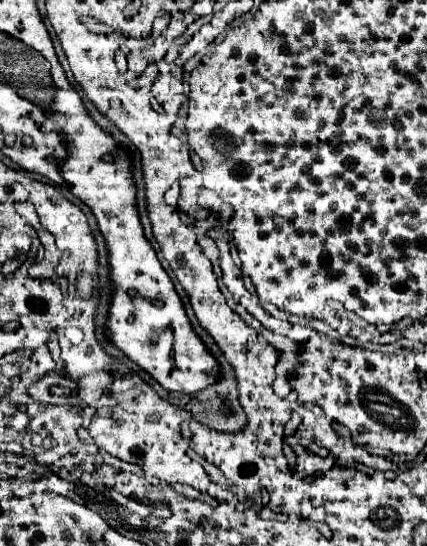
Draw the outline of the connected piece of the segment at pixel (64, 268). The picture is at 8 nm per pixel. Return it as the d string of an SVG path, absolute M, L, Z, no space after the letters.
M45 183L45 205L35 205L35 209L37 209L37 215L41 219L43 229L53 233L55 241L57 241L57 247L63 249L63 257L61 257L61 263L59 263L59 273L69 279L69 289L75 289L79 271L87 271L87 273L97 275L97 271L99 271L97 241L95 241L95 237L93 237L93 233L89 229L87 217L81 211L81 207L73 205L53 185Z

